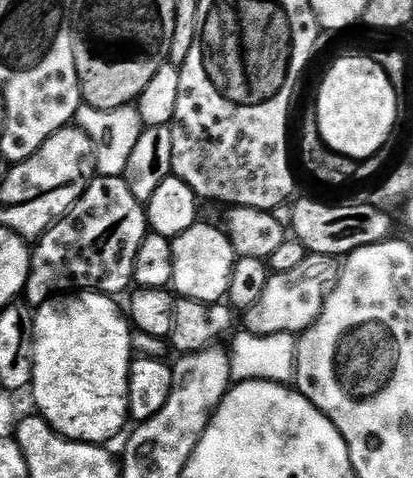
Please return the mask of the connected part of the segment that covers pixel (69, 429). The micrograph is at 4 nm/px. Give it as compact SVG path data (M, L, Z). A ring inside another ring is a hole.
M78 290L76 293L65 293L60 297L49 299L36 308L33 317L33 382L31 392L33 391L33 403L40 416L46 420L65 439L72 439L75 442L94 443L105 445L108 439L113 439L121 430L125 423L130 422L129 418L129 364L135 358L133 349L133 331L127 318L126 312L117 308L118 300L112 295L103 295L100 291Z

